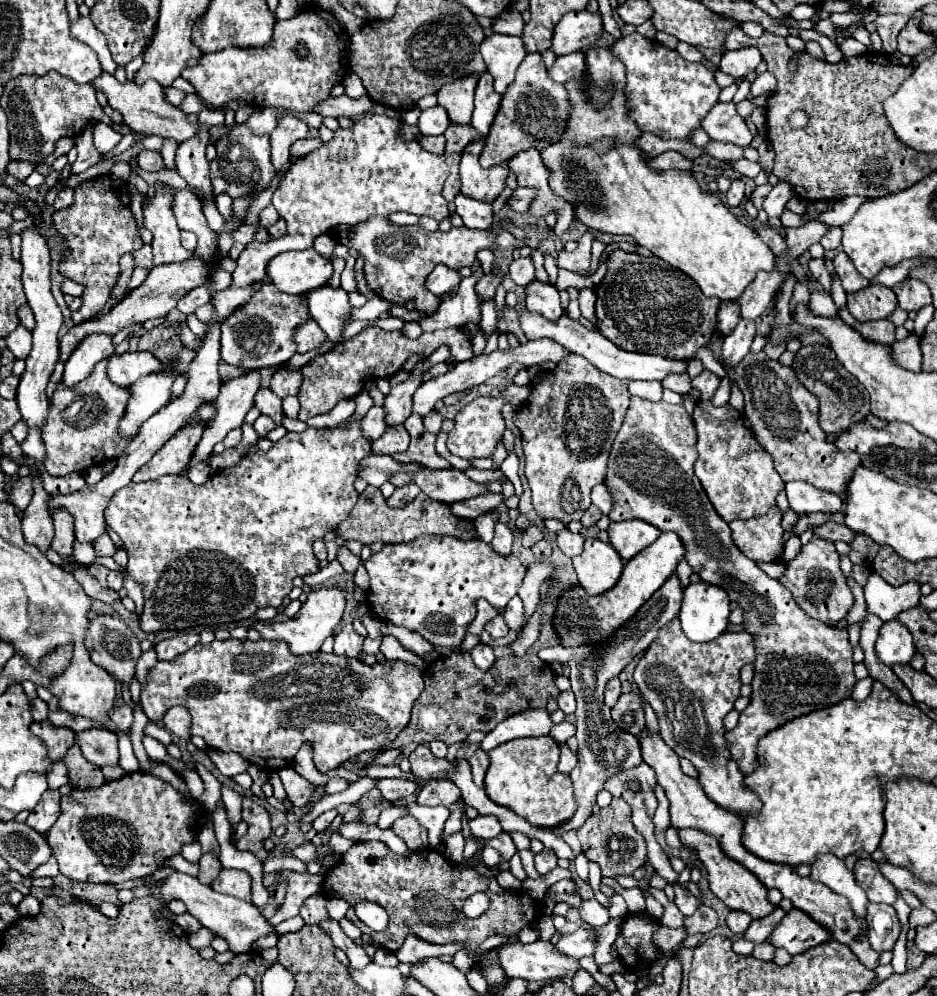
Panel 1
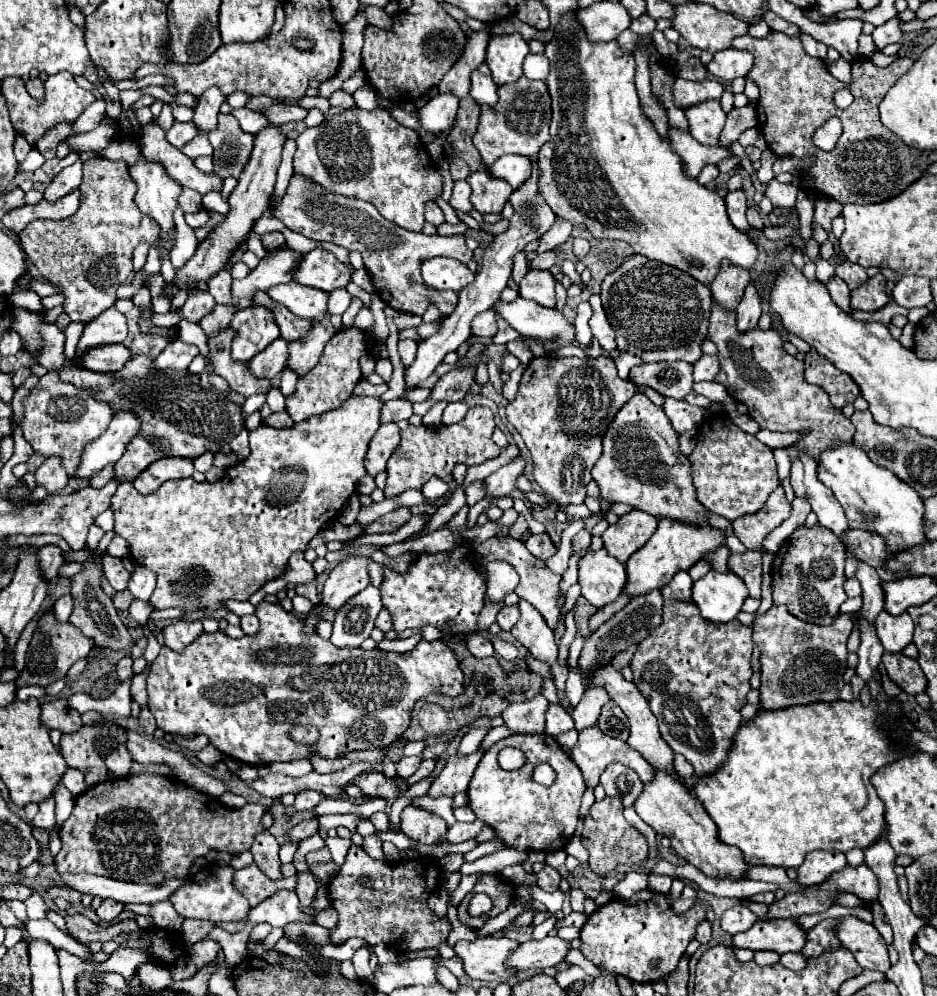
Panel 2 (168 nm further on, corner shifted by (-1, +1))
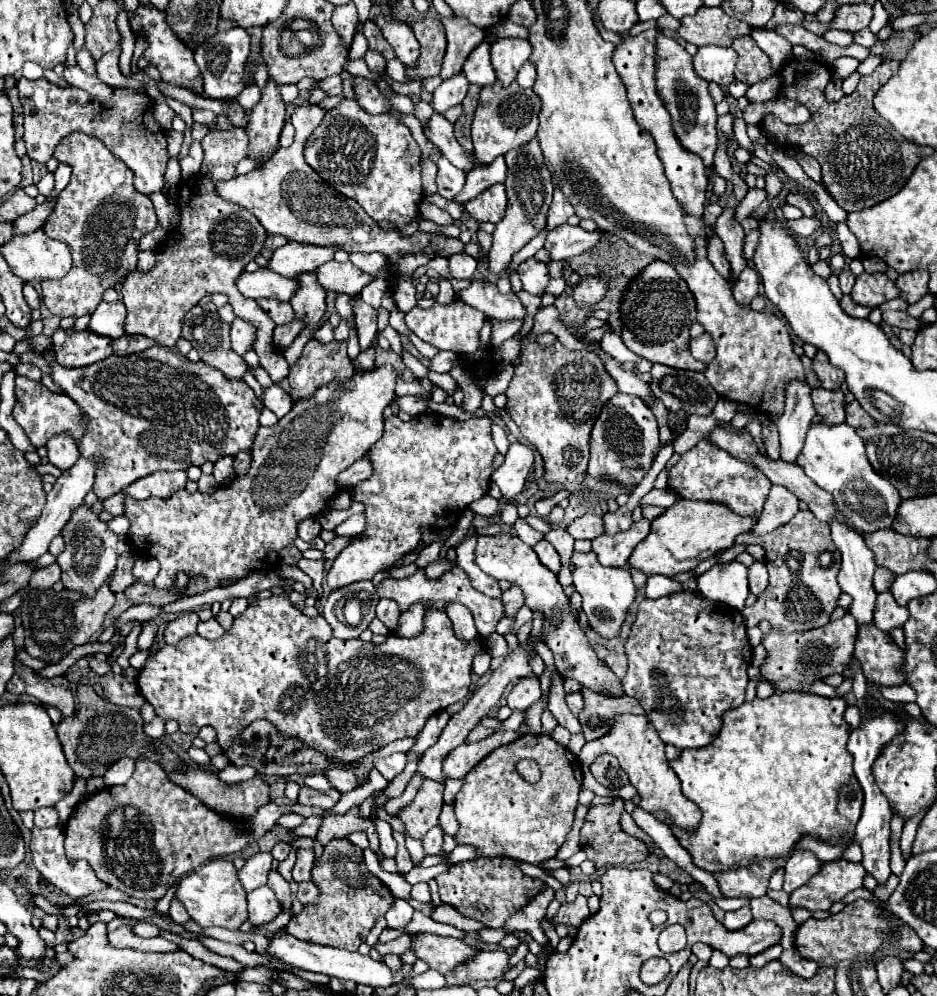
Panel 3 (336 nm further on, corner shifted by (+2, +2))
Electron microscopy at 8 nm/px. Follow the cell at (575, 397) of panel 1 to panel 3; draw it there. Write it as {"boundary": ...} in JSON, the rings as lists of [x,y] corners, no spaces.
{"boundary":[[[559,341],[553,347],[527,343],[505,391],[507,413],[521,429],[521,435],[541,453],[545,481],[567,487],[577,481],[579,473],[587,471],[593,421],[617,391],[617,383],[605,373],[605,365],[595,353],[567,351]]]}

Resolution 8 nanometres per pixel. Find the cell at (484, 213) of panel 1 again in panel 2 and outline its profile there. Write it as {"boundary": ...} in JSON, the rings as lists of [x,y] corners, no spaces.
{"boundary":[[[456,180],[454,182],[454,190],[450,196],[450,206],[454,210],[460,212],[470,212],[472,204],[470,204],[470,184],[466,180]]]}

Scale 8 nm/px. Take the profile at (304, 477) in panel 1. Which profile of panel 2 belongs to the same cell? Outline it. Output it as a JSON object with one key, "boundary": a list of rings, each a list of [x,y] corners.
{"boundary":[[[350,396],[340,408],[336,410],[330,410],[330,412],[324,412],[324,414],[318,414],[318,416],[310,416],[298,424],[292,424],[290,428],[272,428],[272,426],[266,426],[266,424],[260,424],[256,430],[250,432],[250,448],[252,448],[252,454],[238,462],[236,466],[228,468],[222,476],[222,480],[218,480],[216,484],[210,484],[210,482],[196,482],[194,478],[184,478],[184,480],[170,480],[170,482],[164,482],[164,486],[160,486],[160,490],[148,494],[148,496],[142,496],[140,492],[136,492],[136,488],[132,484],[120,484],[118,490],[114,492],[112,496],[112,510],[114,510],[114,518],[116,518],[116,528],[114,532],[122,538],[128,540],[130,544],[130,554],[132,558],[150,568],[152,572],[156,572],[158,576],[158,584],[156,584],[156,590],[152,592],[150,596],[150,604],[158,610],[162,608],[184,608],[188,612],[212,612],[212,610],[220,610],[224,600],[248,600],[256,590],[260,590],[268,580],[272,578],[280,578],[284,576],[284,570],[286,570],[286,564],[288,564],[288,558],[292,552],[296,550],[306,550],[308,542],[320,532],[320,528],[334,520],[336,514],[340,512],[340,508],[344,506],[344,502],[354,494],[356,490],[356,482],[360,482],[360,478],[366,474],[366,468],[364,468],[364,458],[366,458],[366,452],[368,452],[368,442],[370,438],[378,432],[380,428],[380,408],[382,408],[382,400],[380,398],[372,398],[372,396]]]}

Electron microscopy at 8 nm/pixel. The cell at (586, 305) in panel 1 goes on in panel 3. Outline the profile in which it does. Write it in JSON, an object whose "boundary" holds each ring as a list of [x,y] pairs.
{"boundary":[[[605,325],[605,335],[603,335],[603,339],[599,341],[599,345],[601,345],[601,349],[607,353],[607,355],[611,355],[613,359],[617,359],[619,363],[623,363],[623,361],[631,361],[631,363],[637,363],[639,365],[639,369],[645,373],[645,371],[649,371],[649,365],[651,363],[647,363],[645,359],[639,359],[639,357],[635,357],[635,353],[631,353],[629,349],[625,349],[625,345],[623,345],[623,341],[621,341],[621,337],[609,327],[609,325]]]}

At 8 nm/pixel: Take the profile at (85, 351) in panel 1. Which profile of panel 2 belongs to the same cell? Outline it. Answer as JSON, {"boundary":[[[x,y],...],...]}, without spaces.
{"boundary":[[[112,306],[112,308],[108,308],[104,314],[100,314],[100,318],[96,318],[96,320],[90,322],[90,324],[86,324],[84,334],[82,334],[80,342],[78,342],[76,354],[82,354],[82,352],[88,350],[90,346],[120,344],[120,342],[124,342],[126,334],[128,334],[126,316]]]}

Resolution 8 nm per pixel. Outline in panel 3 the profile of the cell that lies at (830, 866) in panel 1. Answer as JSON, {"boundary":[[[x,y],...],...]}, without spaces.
{"boundary":[[[797,849],[785,865],[785,885],[783,891],[793,893],[795,889],[799,889],[801,885],[805,885],[809,881],[809,877],[817,875],[817,869],[821,869],[823,861],[809,851],[801,851]]]}

